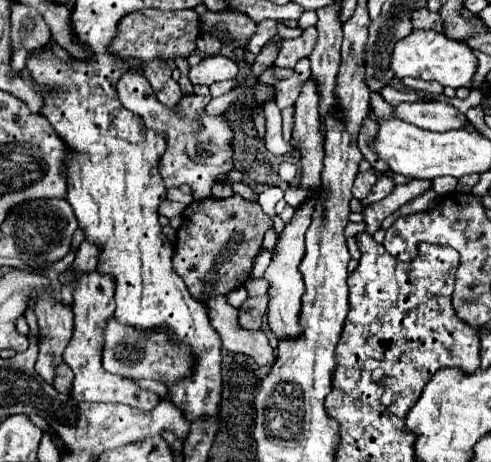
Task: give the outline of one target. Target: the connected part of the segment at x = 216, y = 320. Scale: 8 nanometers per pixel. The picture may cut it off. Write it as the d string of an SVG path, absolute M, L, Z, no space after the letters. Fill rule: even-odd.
M226 298L210 300L210 320L222 338L222 346L228 352L242 352L256 360L260 366L272 366L276 360L276 352L270 346L266 334L262 330L242 330L238 326L238 310L232 308Z

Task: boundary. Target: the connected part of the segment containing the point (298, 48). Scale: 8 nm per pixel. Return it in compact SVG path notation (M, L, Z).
M306 28L298 38L274 38L274 42L280 44L278 50L278 58L276 58L276 66L286 66L286 68L294 68L296 60L302 56L310 56L310 50L314 48L316 42L316 28Z

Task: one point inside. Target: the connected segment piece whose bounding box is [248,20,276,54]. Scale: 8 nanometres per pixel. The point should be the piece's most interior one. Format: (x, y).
(267, 28)

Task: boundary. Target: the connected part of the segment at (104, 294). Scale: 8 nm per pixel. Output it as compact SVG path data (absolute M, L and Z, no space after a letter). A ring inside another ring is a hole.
M92 272L78 276L78 284L74 288L74 334L70 344L64 350L64 362L74 372L74 386L72 396L82 400L94 400L94 402L126 402L132 408L138 410L152 410L158 406L160 396L150 390L142 390L134 386L130 378L112 374L102 368L102 350L104 350L104 330L108 320L114 314L114 282L106 278L104 274Z

